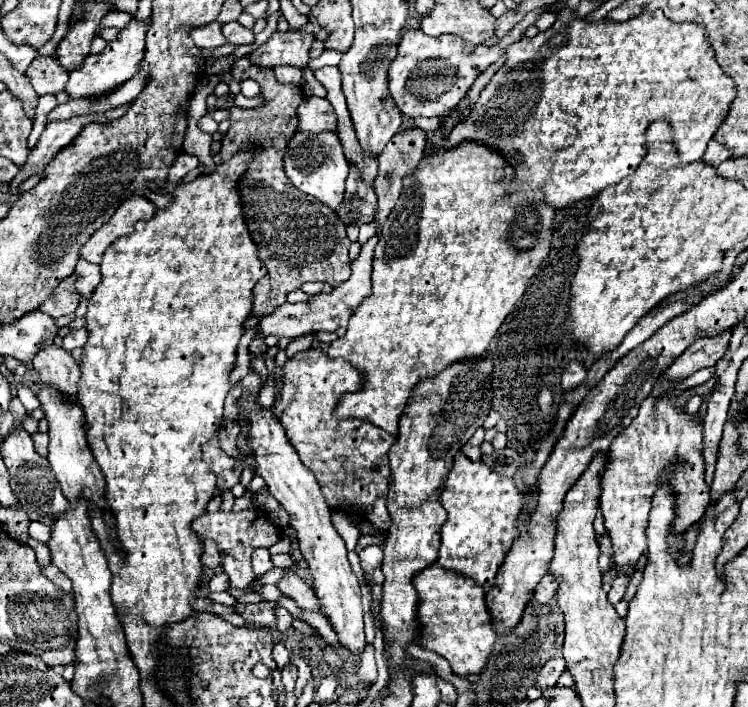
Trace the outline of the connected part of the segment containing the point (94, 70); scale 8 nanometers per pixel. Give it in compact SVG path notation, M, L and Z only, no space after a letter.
M132 17L132 21L126 27L118 29L116 39L110 41L102 53L90 53L86 57L82 69L74 69L70 73L70 79L66 85L66 91L70 93L70 97L104 95L104 93L112 91L114 87L122 85L124 81L128 81L130 77L134 77L138 71L138 63L144 57L144 35L146 35L148 25L150 25L150 17L148 19Z

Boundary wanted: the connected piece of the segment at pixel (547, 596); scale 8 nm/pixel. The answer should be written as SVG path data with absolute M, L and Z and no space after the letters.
M546 573L534 589L534 599L538 603L548 603L554 595L556 595L556 579L550 573Z

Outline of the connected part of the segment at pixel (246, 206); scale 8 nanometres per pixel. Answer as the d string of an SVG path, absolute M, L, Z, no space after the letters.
M246 57L238 59L232 65L230 77L236 79L236 81L244 81L244 79L258 81L260 87L262 87L262 97L266 99L266 103L270 103L270 107L274 107L274 113L248 111L246 121L240 119L240 115L244 115L244 111L238 111L238 119L234 119L236 115L232 115L232 127L224 135L222 149L220 149L222 151L222 161L232 159L240 151L250 151L252 153L252 161L250 161L246 173L238 181L238 195L240 195L240 201L242 201L242 213L244 213L250 237L258 247L258 257L264 263L264 267L268 269L268 275L262 277L256 283L254 293L252 293L252 315L260 321L262 317L272 313L276 307L280 307L286 301L286 295L290 291L300 289L302 283L306 283L306 281L322 281L322 283L330 283L330 285L344 283L350 277L350 259L348 259L350 239L346 237L346 225L340 221L340 217L336 217L336 211L328 209L326 205L322 205L314 197L308 197L306 193L300 193L288 181L288 177L286 177L286 173L282 169L282 157L284 157L286 143L298 129L296 109L298 109L300 101L304 99L302 89L298 85L280 85L274 79L272 69L260 69L260 67L252 65Z

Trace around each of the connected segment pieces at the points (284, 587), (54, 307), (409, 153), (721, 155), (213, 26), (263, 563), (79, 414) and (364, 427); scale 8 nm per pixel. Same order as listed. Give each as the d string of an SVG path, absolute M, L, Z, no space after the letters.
M288 573L280 583L278 583L280 591L284 595L288 595L290 599L294 599L304 611L314 611L314 613L324 613L324 609L320 609L320 601L316 601L316 591L296 573Z
M68 277L66 281L60 281L60 285L56 287L56 293L52 293L52 297L40 305L40 311L50 315L52 319L64 317L64 315L72 315L78 307L78 291L74 287L76 277Z
M408 127L400 133L396 133L390 143L384 147L384 151L376 157L378 159L378 177L374 179L374 189L378 195L378 207L376 207L376 217L374 217L374 225L384 225L384 221L388 219L390 211L394 209L394 203L400 197L402 191L402 179L406 175L412 175L412 171L416 169L416 165L420 163L420 159L424 157L424 147L426 147L426 133L418 127Z
M710 141L708 143L708 149L706 149L706 153L704 153L702 159L704 159L704 163L708 163L712 167L718 167L724 159L730 159L730 157L732 157L732 153L726 147L722 147L716 141Z
M212 21L210 25L204 25L204 27L198 27L198 29L192 29L192 39L196 45L200 45L202 49L206 51L214 51L222 45L226 45L228 41L224 41L222 37L222 25L218 21Z
M256 549L256 551L252 553L252 567L254 567L256 577L264 575L266 571L270 571L270 569L274 567L272 561L270 561L270 553L268 553L268 549Z
M38 383L36 387L36 397L40 401L40 407L44 409L44 415L48 419L48 435L50 435L50 445L48 445L48 461L50 467L66 495L68 501L76 501L80 495L82 497L92 497L92 503L100 509L104 509L106 501L104 501L104 477L100 473L100 467L96 465L96 459L92 457L92 451L88 449L86 443L86 431L82 427L82 417L84 417L84 409L80 409L78 403L70 401L68 397L64 397L58 389L52 389L52 385L44 385Z
M320 349L300 351L282 367L282 387L276 389L274 413L280 417L288 439L294 443L300 461L316 475L328 507L354 513L372 521L378 529L388 529L388 449L396 437L358 419L334 419L332 409L342 393L360 389L362 373L344 359L328 359Z

